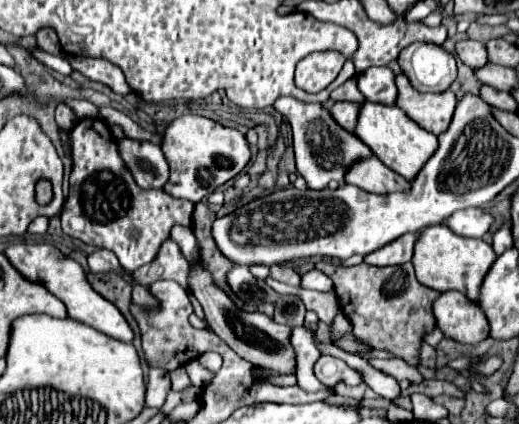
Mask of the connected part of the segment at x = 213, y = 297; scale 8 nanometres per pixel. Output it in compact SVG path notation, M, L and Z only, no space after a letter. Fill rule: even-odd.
M201 261L195 265L193 273L189 275L189 289L201 303L213 333L217 333L227 345L231 345L231 349L237 351L239 357L247 359L255 367L263 367L263 369L275 371L279 375L295 373L297 359L295 359L295 349L291 343L291 327L289 325L279 325L261 311L247 313L247 311L239 309L219 287L213 285L211 275L203 269Z

